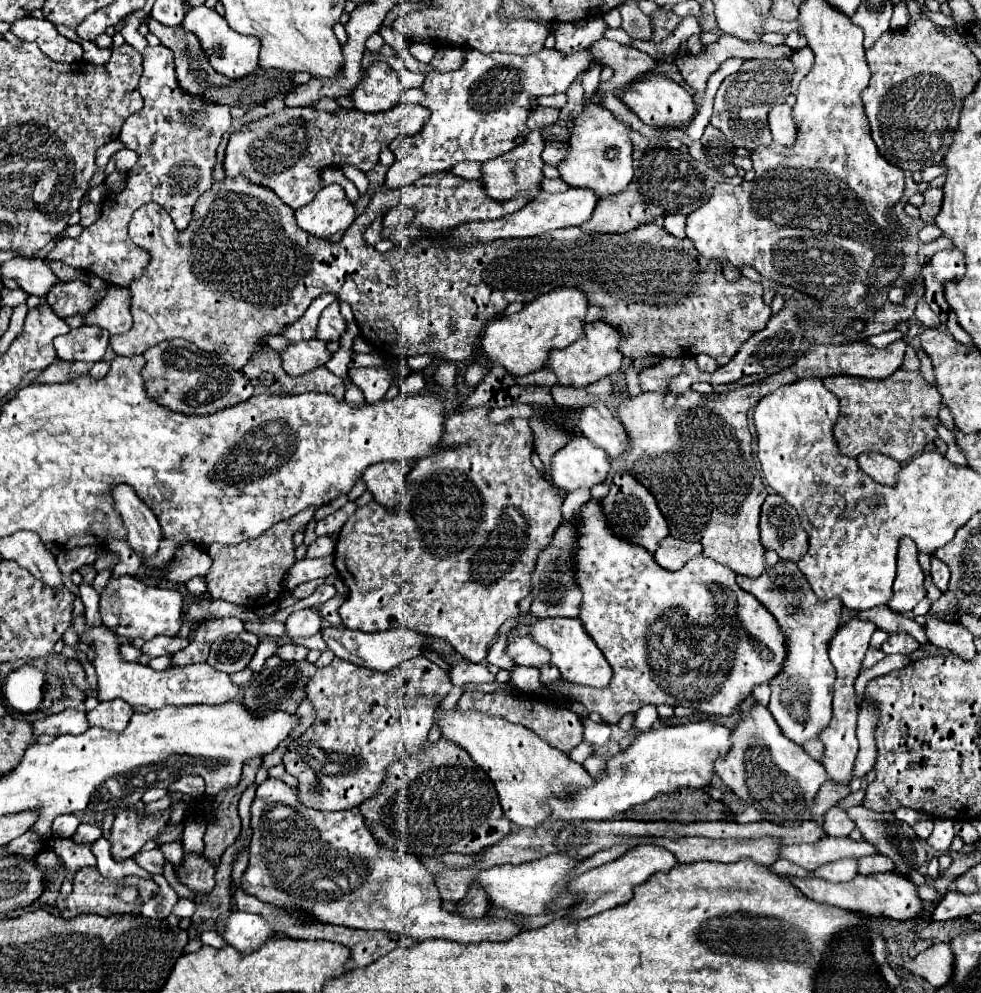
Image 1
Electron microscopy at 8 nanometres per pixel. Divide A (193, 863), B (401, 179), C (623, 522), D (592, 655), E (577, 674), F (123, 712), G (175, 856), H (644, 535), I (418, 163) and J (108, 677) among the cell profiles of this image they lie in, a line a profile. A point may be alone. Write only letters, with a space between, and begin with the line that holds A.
A
B I
C H
D E
F
G
J

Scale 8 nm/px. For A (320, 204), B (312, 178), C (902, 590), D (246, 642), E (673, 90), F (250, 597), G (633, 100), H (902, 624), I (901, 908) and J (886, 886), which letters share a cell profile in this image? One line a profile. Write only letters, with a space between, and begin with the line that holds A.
A
B
C
D
E G
F
H
I J

